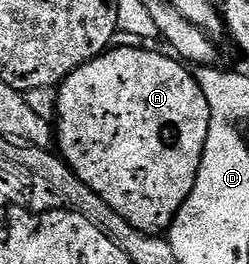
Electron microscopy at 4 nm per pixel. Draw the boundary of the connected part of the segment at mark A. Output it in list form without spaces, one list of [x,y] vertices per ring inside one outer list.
[[[111,47],[96,59],[89,61],[84,67],[72,71],[72,75],[68,75],[68,79],[57,86],[56,149],[62,160],[85,185],[92,187],[92,191],[96,191],[96,195],[100,195],[100,199],[104,199],[104,203],[108,203],[108,207],[112,207],[112,211],[116,211],[116,215],[123,217],[132,228],[151,235],[165,234],[174,224],[175,215],[182,210],[182,204],[188,199],[198,178],[210,126],[210,104],[208,99],[204,99],[204,91],[200,91],[193,72],[181,60],[170,57],[165,57],[162,53],[153,53],[150,47],[141,49]]]

